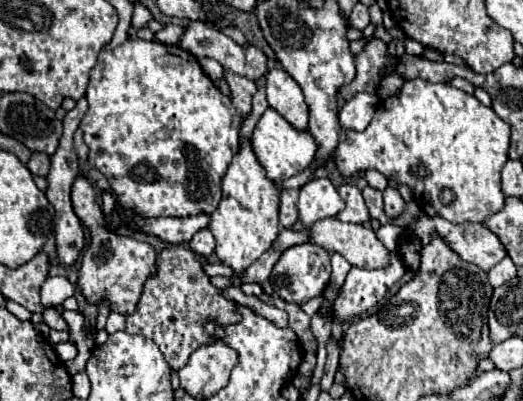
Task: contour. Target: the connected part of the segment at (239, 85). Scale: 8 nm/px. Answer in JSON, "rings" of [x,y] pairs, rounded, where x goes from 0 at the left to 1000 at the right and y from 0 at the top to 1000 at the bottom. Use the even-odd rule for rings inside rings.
{"rings":[[[430,180],[430,200],[442,219],[442,254],[449,259],[449,269],[457,274],[461,289],[472,289],[480,274],[480,239],[491,229],[488,204],[476,195],[442,185],[442,180]]]}

